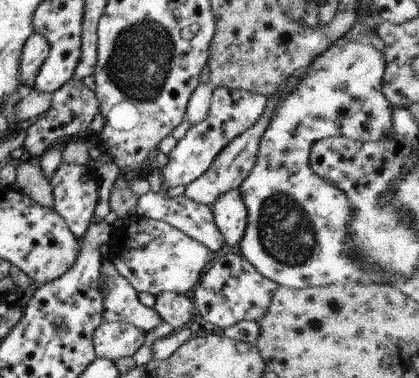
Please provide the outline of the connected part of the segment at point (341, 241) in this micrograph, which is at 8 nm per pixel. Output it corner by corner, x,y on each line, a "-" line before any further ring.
343,36
340,39
336,39
330,47
326,47
318,57
314,57
311,63
306,65
306,68
301,71
301,75
298,75
298,84
294,87
294,91
282,95
282,101
276,105
276,111
274,111
274,117
270,119
268,127
264,129
260,141
258,143
258,151
256,153
256,161
254,167
250,169
250,173
246,175
246,179
242,180
242,183
237,187
240,191
240,197
242,197
242,203
246,207
246,227
239,241
240,255
254,267
254,269
260,272
264,277
277,283
279,286
286,286
290,289
306,289
307,287
320,287
320,286
352,286
353,283
374,283
374,285
386,285
386,275
376,271
376,269
362,269
362,265
354,259
352,255
352,239
348,237
348,223
350,223
350,203
346,199
346,195
342,193
336,187
328,185
326,181
320,179
315,172
310,169
308,165
309,149
317,140
322,138
336,137
336,135
350,137
352,139
358,139
358,141
378,141
382,139
382,135
386,135
386,131
392,127
392,121
390,121
390,115
392,115
393,106
382,95
382,78
385,68
385,61
382,52
377,51
373,46
364,45
356,41
350,41
350,37

